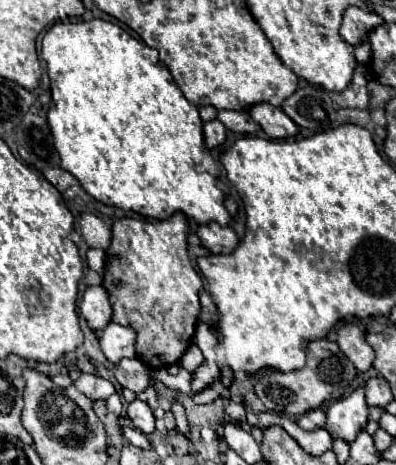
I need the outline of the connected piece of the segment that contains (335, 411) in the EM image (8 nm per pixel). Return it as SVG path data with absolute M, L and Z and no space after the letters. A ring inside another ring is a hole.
M357 388L349 396L333 402L327 410L325 430L333 440L353 442L357 434L367 426L369 406L365 404L365 390Z

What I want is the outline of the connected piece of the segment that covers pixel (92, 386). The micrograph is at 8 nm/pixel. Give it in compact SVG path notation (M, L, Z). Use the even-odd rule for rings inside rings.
M79 370L79 378L75 380L75 388L79 392L83 392L89 400L105 400L113 392L117 392L115 386L109 380L101 378L101 376L95 376L95 374L81 372L81 370Z

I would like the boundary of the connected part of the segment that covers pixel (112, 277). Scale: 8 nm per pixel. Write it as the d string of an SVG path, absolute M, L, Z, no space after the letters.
M181 212L173 214L171 218L167 220L137 220L137 218L121 218L113 224L113 240L111 240L111 246L107 248L105 252L105 274L103 274L103 288L109 296L109 302L113 306L113 322L117 324L123 324L123 326L129 326L137 332L137 338L135 338L135 354L137 358L151 370L159 370L159 368L169 368L171 364L179 362L181 356L185 354L185 350L191 346L191 340L193 340L193 334L195 334L195 326L197 326L197 318L199 318L199 312L201 312L201 306L199 306L199 290L203 286L199 274L193 270L191 262L189 262L189 256L187 256L187 238L185 238L185 232L189 230L189 222L185 220L185 216Z

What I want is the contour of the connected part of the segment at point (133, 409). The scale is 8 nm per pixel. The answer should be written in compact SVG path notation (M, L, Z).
M133 400L127 406L127 416L131 418L133 426L137 430L141 430L143 434L151 434L155 430L155 418L151 416L151 408L147 406L147 402L141 400Z

